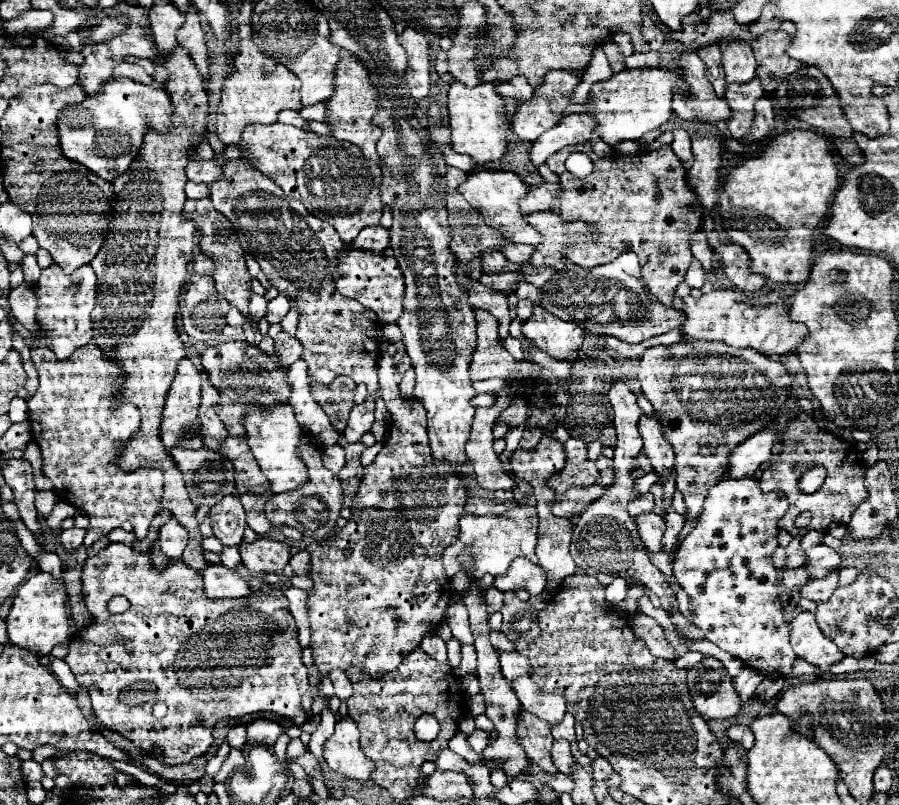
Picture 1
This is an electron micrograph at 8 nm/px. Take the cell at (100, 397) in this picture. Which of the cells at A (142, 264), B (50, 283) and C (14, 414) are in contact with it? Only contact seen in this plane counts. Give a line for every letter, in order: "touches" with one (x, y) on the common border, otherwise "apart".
A: touches (134, 432)
B: touches (53, 351)
C: touches (28, 410)

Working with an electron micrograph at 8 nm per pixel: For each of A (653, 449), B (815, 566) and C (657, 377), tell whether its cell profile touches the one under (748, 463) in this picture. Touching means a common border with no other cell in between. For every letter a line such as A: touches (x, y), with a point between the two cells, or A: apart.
A: apart
B: apart
C: touches (738, 445)

